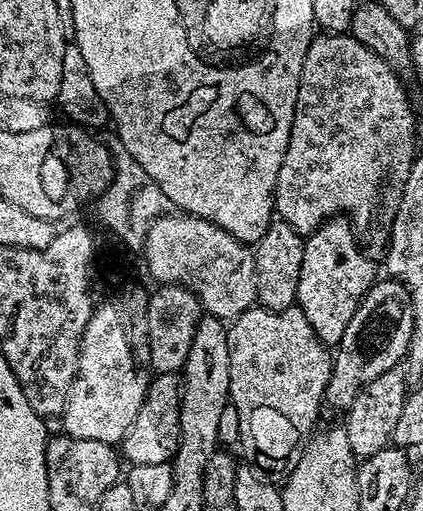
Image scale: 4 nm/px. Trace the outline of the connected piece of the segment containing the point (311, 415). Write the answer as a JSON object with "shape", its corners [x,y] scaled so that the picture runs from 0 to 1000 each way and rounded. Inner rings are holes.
{"shape":[[[610,597],[591,601],[537,640],[537,665],[546,763],[541,785],[558,796],[567,824],[563,873],[574,875],[577,894],[596,906],[586,908],[605,924],[634,932],[676,932],[697,916],[702,902],[712,902],[726,863],[747,841],[754,795],[766,795],[783,736],[785,689],[740,652],[740,636],[721,628],[721,616],[707,609],[704,599],[671,609],[634,609]]]}

